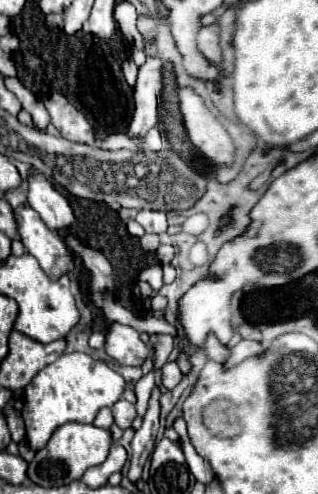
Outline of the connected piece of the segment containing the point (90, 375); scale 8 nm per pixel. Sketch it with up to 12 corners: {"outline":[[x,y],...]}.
{"outline":[[62,354],[26,388],[32,450],[68,422],[90,424],[124,378],[88,354]]}

